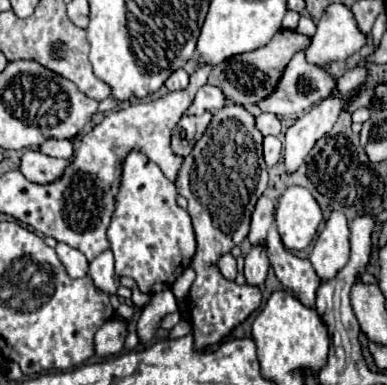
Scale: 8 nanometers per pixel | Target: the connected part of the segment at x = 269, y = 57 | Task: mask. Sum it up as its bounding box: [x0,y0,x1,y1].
[207,29,309,107]

